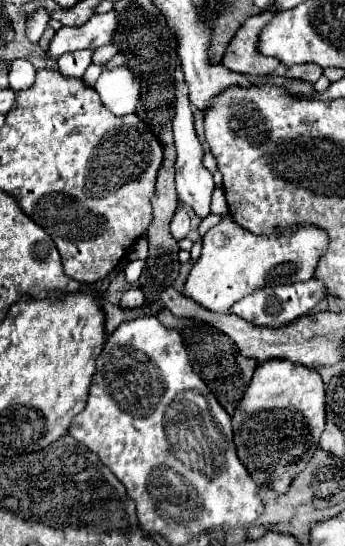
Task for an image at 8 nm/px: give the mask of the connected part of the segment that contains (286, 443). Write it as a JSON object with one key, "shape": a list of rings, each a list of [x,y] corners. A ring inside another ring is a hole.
{"shape":[[[268,359],[258,363],[248,393],[240,401],[232,425],[240,461],[262,485],[284,493],[290,481],[308,465],[318,449],[326,423],[326,387],[316,369],[308,369],[288,359]]]}

